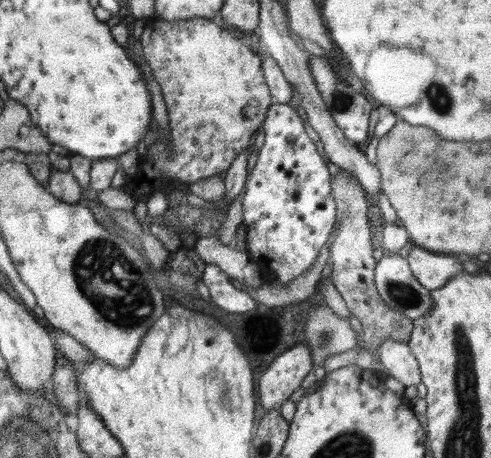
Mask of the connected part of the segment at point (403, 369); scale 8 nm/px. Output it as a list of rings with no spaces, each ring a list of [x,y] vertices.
[[[384,340],[376,350],[378,360],[382,362],[390,377],[400,382],[404,388],[416,386],[421,382],[418,362],[414,359],[407,343]]]

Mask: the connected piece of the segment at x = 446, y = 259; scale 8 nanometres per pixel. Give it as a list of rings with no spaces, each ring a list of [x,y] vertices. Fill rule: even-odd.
[[[412,244],[405,258],[418,283],[429,291],[443,288],[451,278],[464,271],[462,262],[469,261],[471,255],[464,253],[441,254]]]

